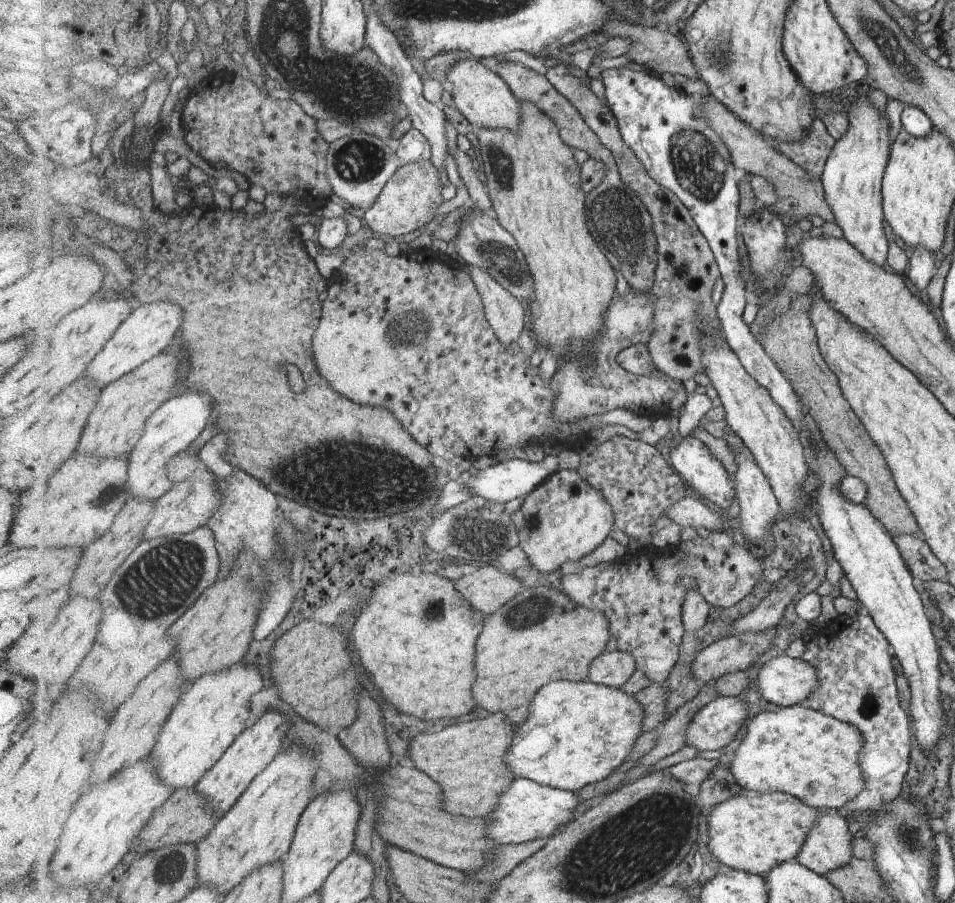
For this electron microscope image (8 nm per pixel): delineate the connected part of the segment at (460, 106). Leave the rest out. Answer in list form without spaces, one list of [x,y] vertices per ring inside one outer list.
[[[461,59],[447,69],[446,78],[453,84],[453,100],[456,108],[462,113],[465,119],[472,125],[474,130],[481,128],[520,128],[521,124],[521,107],[516,93],[503,80],[503,77],[487,66],[483,66],[479,59],[474,60]]]

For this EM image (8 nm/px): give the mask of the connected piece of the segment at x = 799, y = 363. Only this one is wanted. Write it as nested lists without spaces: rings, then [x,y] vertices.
[[[808,297],[794,300],[789,310],[777,317],[773,323],[767,324],[767,342],[763,346],[796,389],[809,417],[817,422],[823,441],[835,452],[837,460],[841,460],[847,475],[860,478],[865,484],[869,484],[869,498],[865,504],[872,509],[873,516],[877,516],[877,520],[881,520],[881,524],[884,524],[893,536],[911,536],[920,529],[916,516],[901,496],[895,478],[891,478],[892,474],[889,474],[889,466],[880,445],[873,440],[869,430],[853,410],[852,404],[849,404],[844,389],[841,388],[840,377],[833,372],[821,354],[816,325],[813,324],[812,316],[809,316],[812,306],[813,299]]]

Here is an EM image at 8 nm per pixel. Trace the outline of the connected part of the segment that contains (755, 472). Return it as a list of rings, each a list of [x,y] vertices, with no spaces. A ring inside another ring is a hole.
[[[727,426],[724,428],[723,439],[729,445],[731,451],[735,455],[736,464],[738,466],[736,475],[736,490],[738,497],[738,506],[740,507],[739,517],[736,521],[738,531],[743,534],[745,541],[755,546],[761,546],[767,550],[769,545],[769,532],[773,526],[773,518],[779,516],[780,504],[773,492],[771,482],[767,480],[767,476],[759,468],[753,452],[747,448],[744,440],[736,432]]]

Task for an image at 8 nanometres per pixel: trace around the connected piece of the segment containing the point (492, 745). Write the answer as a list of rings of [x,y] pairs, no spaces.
[[[503,711],[490,712],[485,717],[479,717],[475,720],[461,722],[449,725],[438,732],[431,733],[427,730],[418,734],[411,743],[410,751],[407,751],[412,762],[417,768],[421,768],[427,775],[433,776],[437,784],[445,792],[445,810],[455,816],[467,817],[485,817],[497,810],[501,804],[501,796],[505,790],[511,788],[511,784],[518,779],[509,764],[505,762],[505,756],[509,754],[509,748],[512,747],[513,738],[516,735],[516,728],[509,724],[507,714]]]

